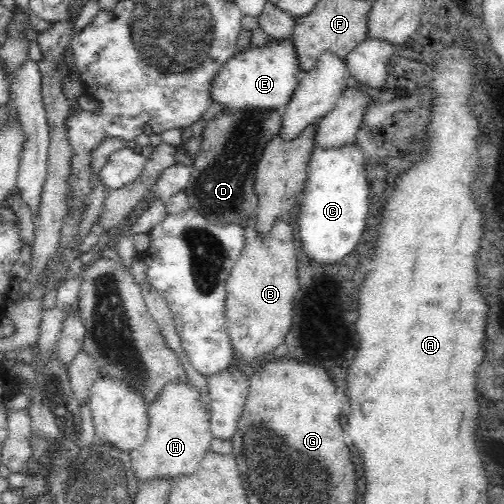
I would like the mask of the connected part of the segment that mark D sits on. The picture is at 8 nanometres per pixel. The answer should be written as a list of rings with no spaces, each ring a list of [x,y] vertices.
[[[277,110],[222,111],[206,123],[185,193],[189,208],[197,209],[208,224],[239,224],[257,208],[255,174],[266,144],[279,134],[281,113]]]

